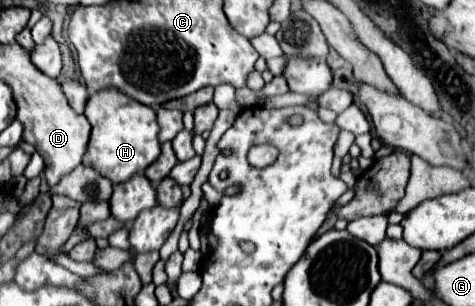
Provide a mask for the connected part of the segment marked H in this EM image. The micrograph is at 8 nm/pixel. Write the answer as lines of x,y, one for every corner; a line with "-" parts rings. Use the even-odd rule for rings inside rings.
107,88
89,96
89,102
85,106
85,118
91,124
91,140
87,144
83,164
95,168
113,184
125,182
131,176
145,172
145,168
149,168
149,164
157,160
159,124
153,108
139,104
119,90
115,92
113,88

